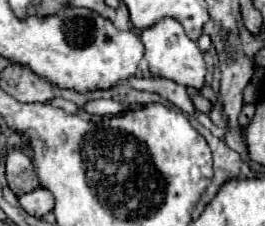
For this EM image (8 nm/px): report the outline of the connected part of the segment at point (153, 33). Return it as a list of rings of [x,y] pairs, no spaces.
[[[173,18],[159,20],[155,26],[141,32],[141,42],[145,46],[145,60],[149,64],[149,70],[153,76],[161,76],[167,80],[173,80],[177,84],[183,84],[187,88],[201,90],[205,84],[205,62],[203,52],[197,48],[195,42],[187,38],[181,24]]]

